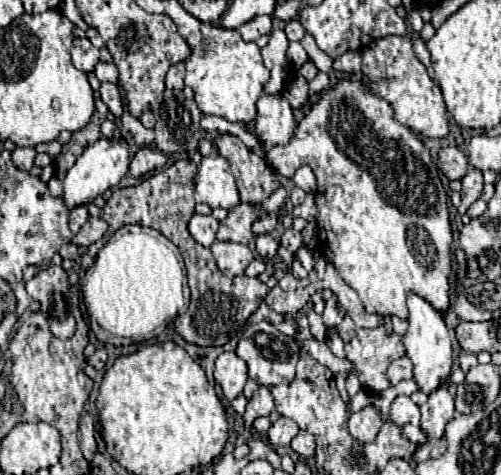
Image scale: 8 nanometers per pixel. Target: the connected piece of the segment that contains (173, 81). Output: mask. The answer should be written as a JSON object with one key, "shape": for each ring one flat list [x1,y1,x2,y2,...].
{"shape":[[174,64,166,74,166,88,182,90,184,88,184,64]]}

